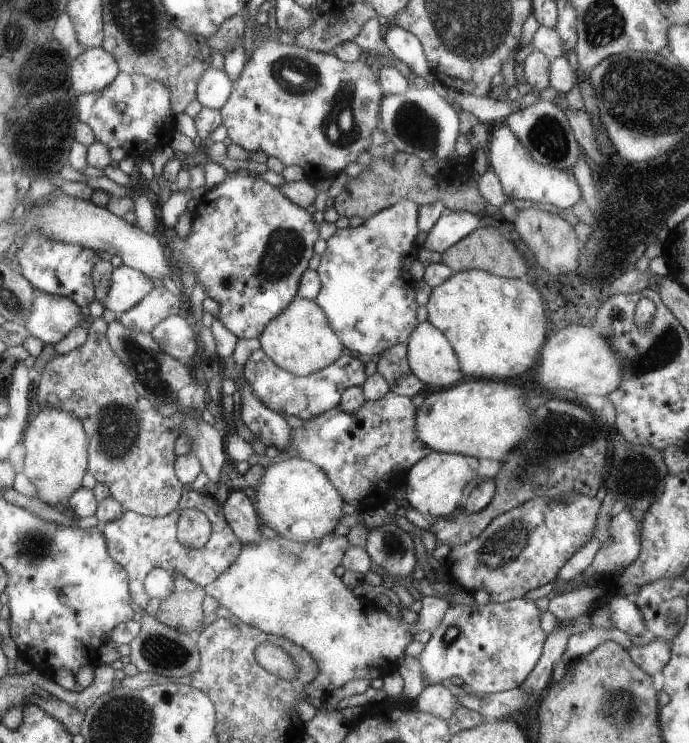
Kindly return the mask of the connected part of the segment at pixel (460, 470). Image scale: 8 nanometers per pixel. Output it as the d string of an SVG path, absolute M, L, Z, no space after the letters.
M431 451L418 461L406 473L402 486L406 490L407 500L413 508L422 514L431 513L437 520L450 516L460 498L464 486L478 474L478 459L461 454L439 453Z

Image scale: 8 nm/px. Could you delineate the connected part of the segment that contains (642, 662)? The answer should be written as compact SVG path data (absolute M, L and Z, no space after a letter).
M649 640L644 646L632 645L629 650L632 660L652 676L662 671L671 659L671 645L668 641Z

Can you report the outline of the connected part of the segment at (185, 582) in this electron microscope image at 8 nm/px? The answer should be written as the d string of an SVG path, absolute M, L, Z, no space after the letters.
M172 573L173 591L167 599L161 601L154 617L160 622L183 633L196 633L204 630L202 620L206 615L202 602L206 598L205 588L184 576Z

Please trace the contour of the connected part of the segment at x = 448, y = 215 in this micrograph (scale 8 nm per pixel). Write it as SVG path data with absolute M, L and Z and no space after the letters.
M446 211L427 232L428 236L423 247L442 254L479 227L478 218L472 213Z

